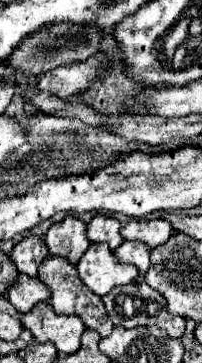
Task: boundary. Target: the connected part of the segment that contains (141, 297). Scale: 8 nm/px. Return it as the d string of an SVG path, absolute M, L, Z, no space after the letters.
M138 277L134 283L130 285L124 285L124 287L114 287L108 295L102 297L104 305L106 305L106 311L108 311L108 317L112 319L114 325L118 327L126 327L126 329L134 329L134 327L160 327L164 329L170 337L174 339L180 339L184 335L184 325L186 325L186 319L184 317L174 317L168 313L168 303L166 299L154 291L142 277Z

